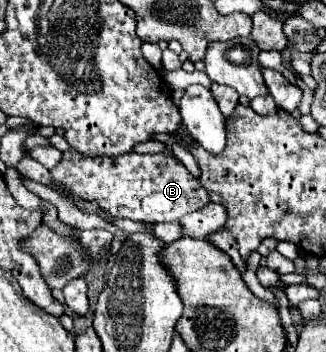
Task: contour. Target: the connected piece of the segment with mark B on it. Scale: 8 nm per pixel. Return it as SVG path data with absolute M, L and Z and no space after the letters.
M76 148L64 152L62 162L50 170L52 190L64 198L96 202L108 218L128 218L142 222L174 222L184 214L204 208L210 200L202 184L186 166L166 154L122 154L122 156L86 156Z

